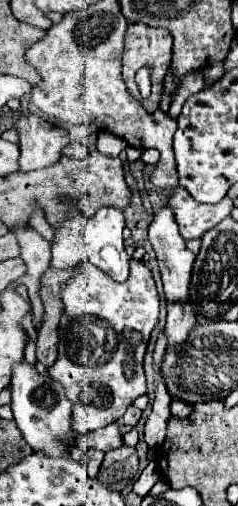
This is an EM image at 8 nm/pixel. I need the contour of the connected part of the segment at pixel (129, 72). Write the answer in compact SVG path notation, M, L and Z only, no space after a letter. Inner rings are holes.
M129 24L129 30L125 34L125 52L123 52L123 80L127 90L139 98L139 102L143 102L147 112L155 112L161 104L161 96L163 96L163 82L165 82L165 74L169 70L171 64L171 48L173 48L173 38L169 34L169 30L163 28L149 28L145 24ZM139 68L149 68L151 70L151 96L149 98L141 98L139 88L135 84L135 74Z

